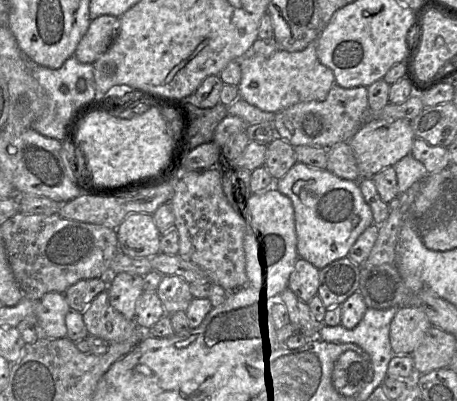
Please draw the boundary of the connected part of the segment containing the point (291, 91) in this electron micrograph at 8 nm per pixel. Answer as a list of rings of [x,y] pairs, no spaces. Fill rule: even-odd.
[[[317,41],[301,51],[278,50],[268,57],[254,55],[237,60],[241,68],[239,97],[266,112],[276,113],[301,102],[323,101],[335,83],[333,71],[318,59]]]

